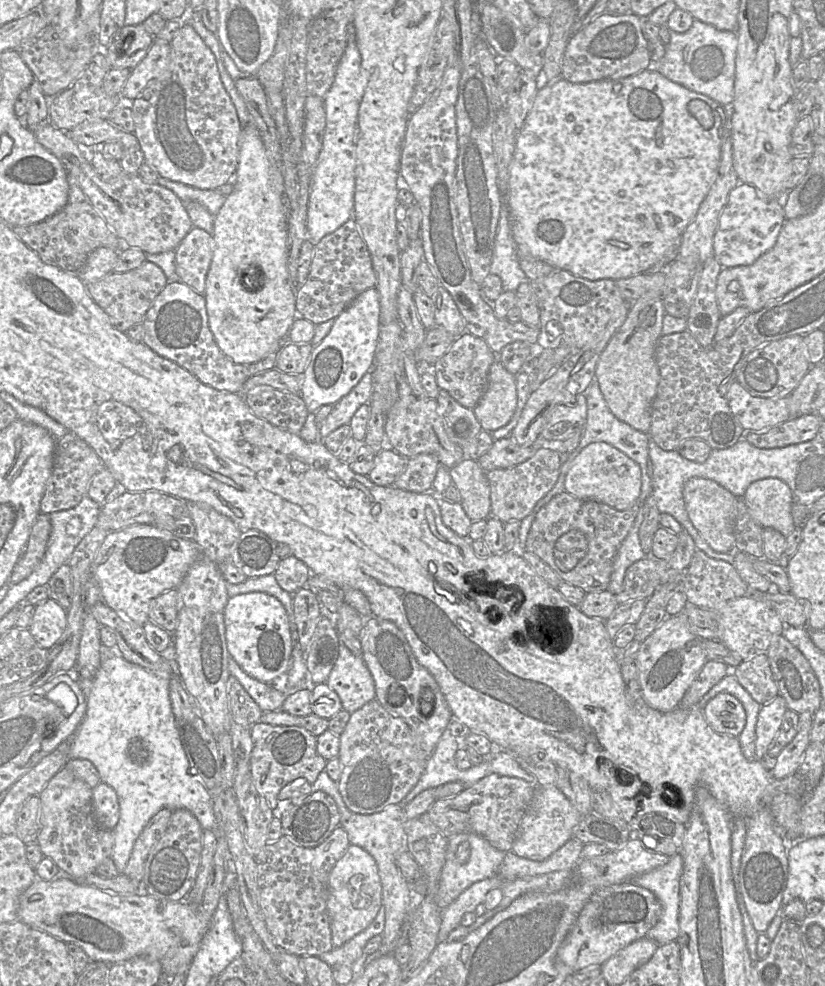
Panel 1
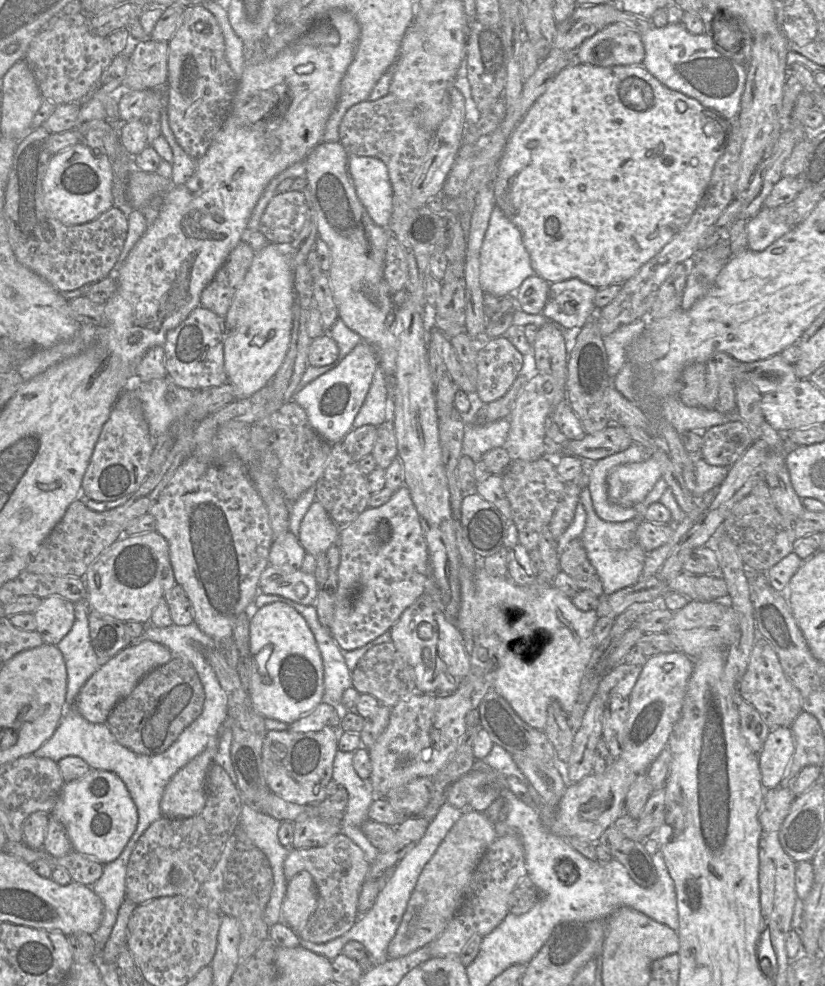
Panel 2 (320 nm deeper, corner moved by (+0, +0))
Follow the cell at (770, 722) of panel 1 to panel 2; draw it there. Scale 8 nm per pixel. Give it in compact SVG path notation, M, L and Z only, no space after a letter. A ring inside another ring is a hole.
M779 727L769 732L758 754L761 783L765 790L784 784L794 750L793 736L789 727Z

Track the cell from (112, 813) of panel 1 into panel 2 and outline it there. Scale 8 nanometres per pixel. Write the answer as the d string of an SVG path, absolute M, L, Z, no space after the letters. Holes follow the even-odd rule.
M90 770L82 778L64 783L50 816L65 828L73 850L105 865L117 859L134 834L137 807L122 779L115 773Z

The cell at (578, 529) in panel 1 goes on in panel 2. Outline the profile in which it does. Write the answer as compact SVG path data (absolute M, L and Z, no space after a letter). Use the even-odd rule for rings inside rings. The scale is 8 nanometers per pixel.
M581 537L568 543L559 555L560 569L574 579L581 591L603 597L602 582L590 563Z

